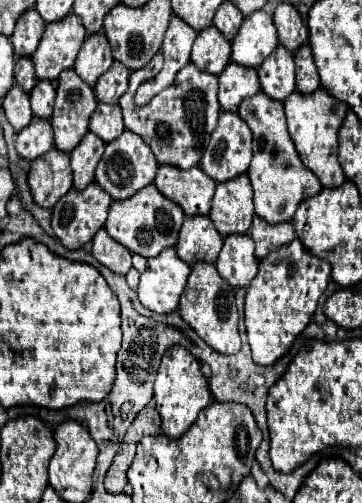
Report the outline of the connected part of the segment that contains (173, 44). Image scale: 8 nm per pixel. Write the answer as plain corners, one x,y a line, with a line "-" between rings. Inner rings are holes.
172,16
168,24
168,32
164,34
162,54
164,54
164,68
158,76
144,82
136,92
136,104
148,104
158,92
172,84
176,72
190,62
190,48
196,38
196,30
190,28
178,16

